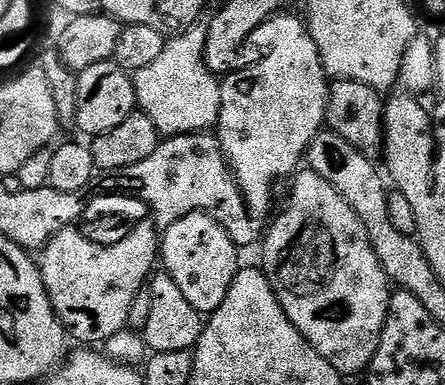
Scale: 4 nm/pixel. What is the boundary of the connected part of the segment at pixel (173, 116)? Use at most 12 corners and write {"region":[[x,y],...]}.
{"region":[[201,22],[132,73],[162,137],[214,127],[221,80]]}

